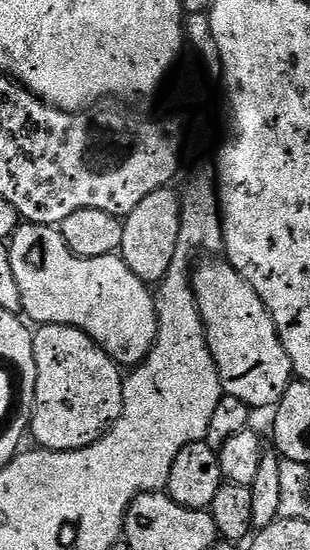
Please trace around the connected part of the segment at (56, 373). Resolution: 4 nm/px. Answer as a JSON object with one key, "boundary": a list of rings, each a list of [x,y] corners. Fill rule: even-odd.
{"boundary":[[[39,325],[33,336],[36,392],[29,433],[44,450],[79,450],[96,444],[122,414],[123,371],[83,330]]]}

